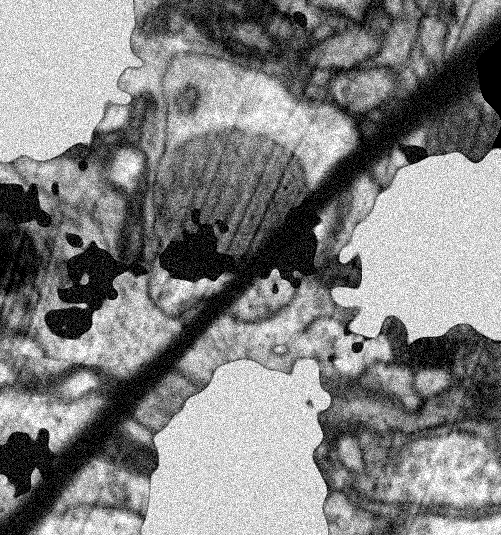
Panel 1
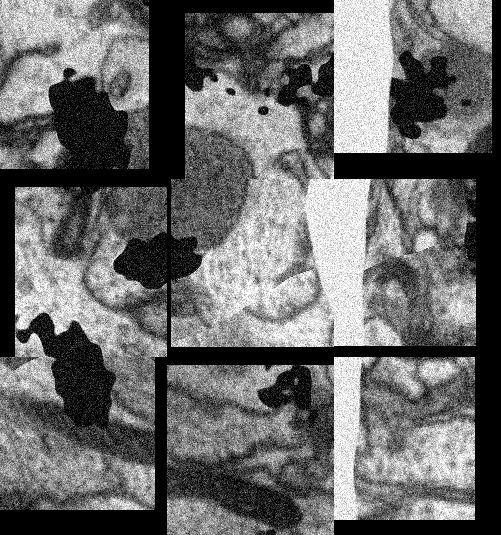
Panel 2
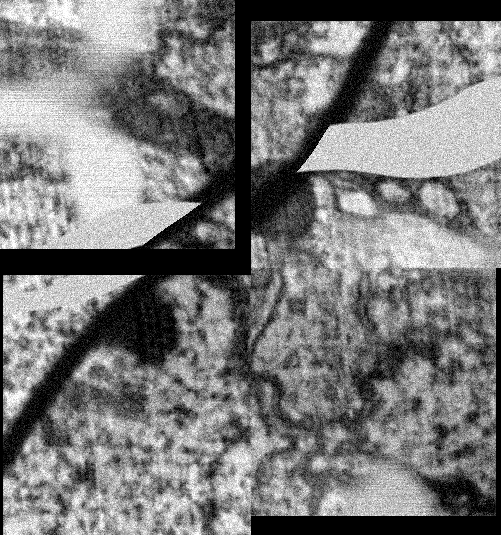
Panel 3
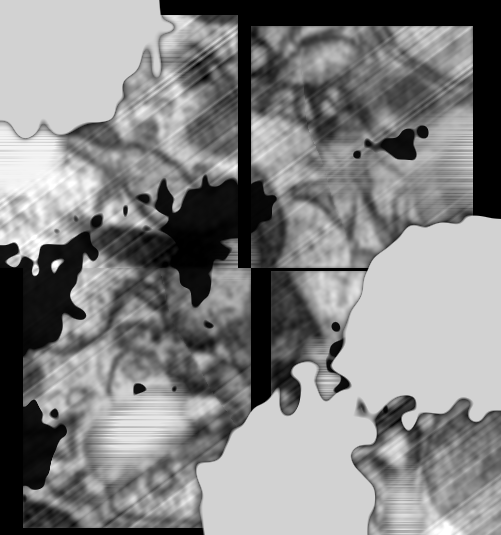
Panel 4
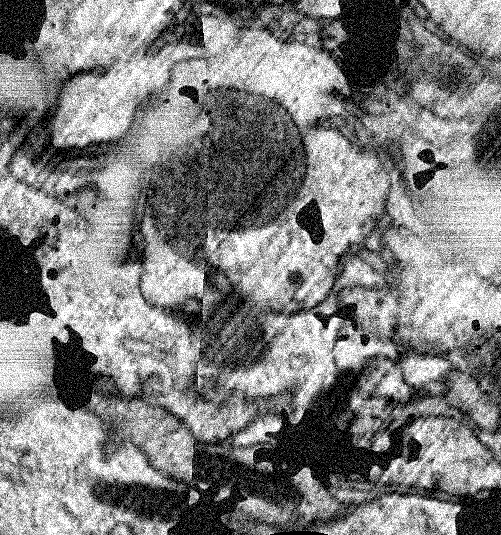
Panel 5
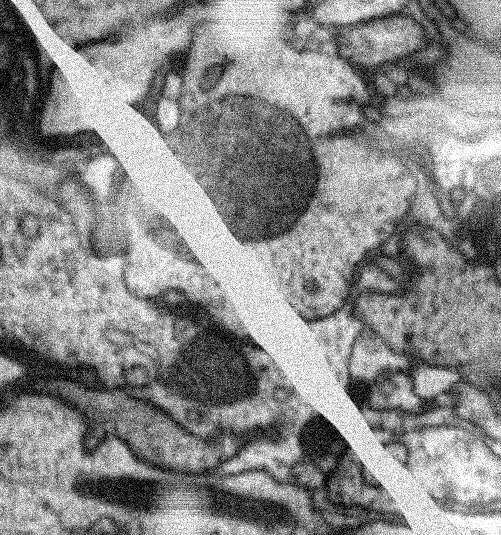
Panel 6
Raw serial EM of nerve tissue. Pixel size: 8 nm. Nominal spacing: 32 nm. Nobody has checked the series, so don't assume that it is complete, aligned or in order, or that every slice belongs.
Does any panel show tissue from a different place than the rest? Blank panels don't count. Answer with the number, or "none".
3

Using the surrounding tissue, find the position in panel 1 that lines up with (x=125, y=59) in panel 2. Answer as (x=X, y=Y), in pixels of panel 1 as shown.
(x=190, y=75)

